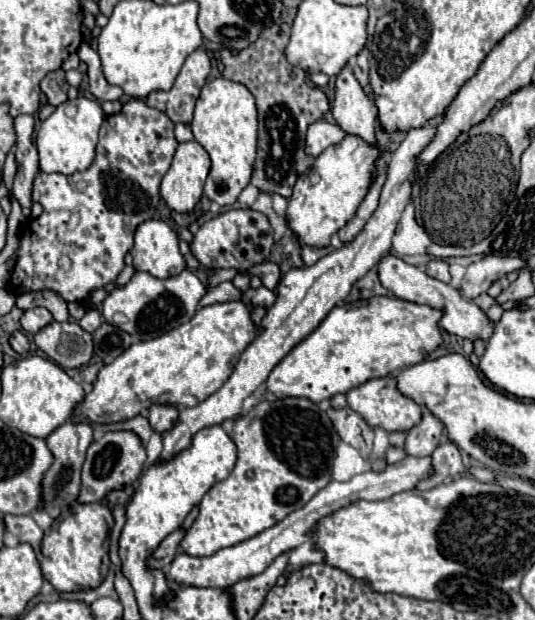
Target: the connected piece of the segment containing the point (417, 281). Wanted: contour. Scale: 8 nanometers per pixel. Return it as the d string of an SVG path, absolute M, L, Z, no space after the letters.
M384 256L380 260L380 266L378 266L378 276L380 276L380 282L384 288L388 288L390 292L396 294L396 298L402 298L402 300L408 300L408 302L416 302L416 304L426 304L434 310L440 310L442 312L442 318L438 322L438 326L448 332L448 334L454 334L454 336L460 336L464 340L490 340L492 334L494 334L494 322L486 316L486 312L482 308L478 308L474 302L468 302L460 296L460 292L436 278L430 278L424 270L420 270L418 266L410 266L406 262L402 262L400 258L394 258L394 256Z

